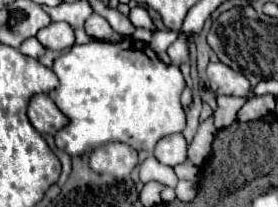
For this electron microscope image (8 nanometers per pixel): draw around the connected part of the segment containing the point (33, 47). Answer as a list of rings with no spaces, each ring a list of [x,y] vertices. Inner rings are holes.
[[[27,39],[27,41],[21,45],[21,53],[27,55],[27,57],[33,57],[33,59],[39,59],[39,57],[45,53],[45,47],[43,47],[37,39]]]

